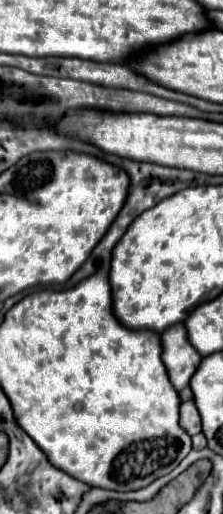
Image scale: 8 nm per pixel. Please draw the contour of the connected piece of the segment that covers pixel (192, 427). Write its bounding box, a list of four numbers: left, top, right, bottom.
[181,400,201,436]

